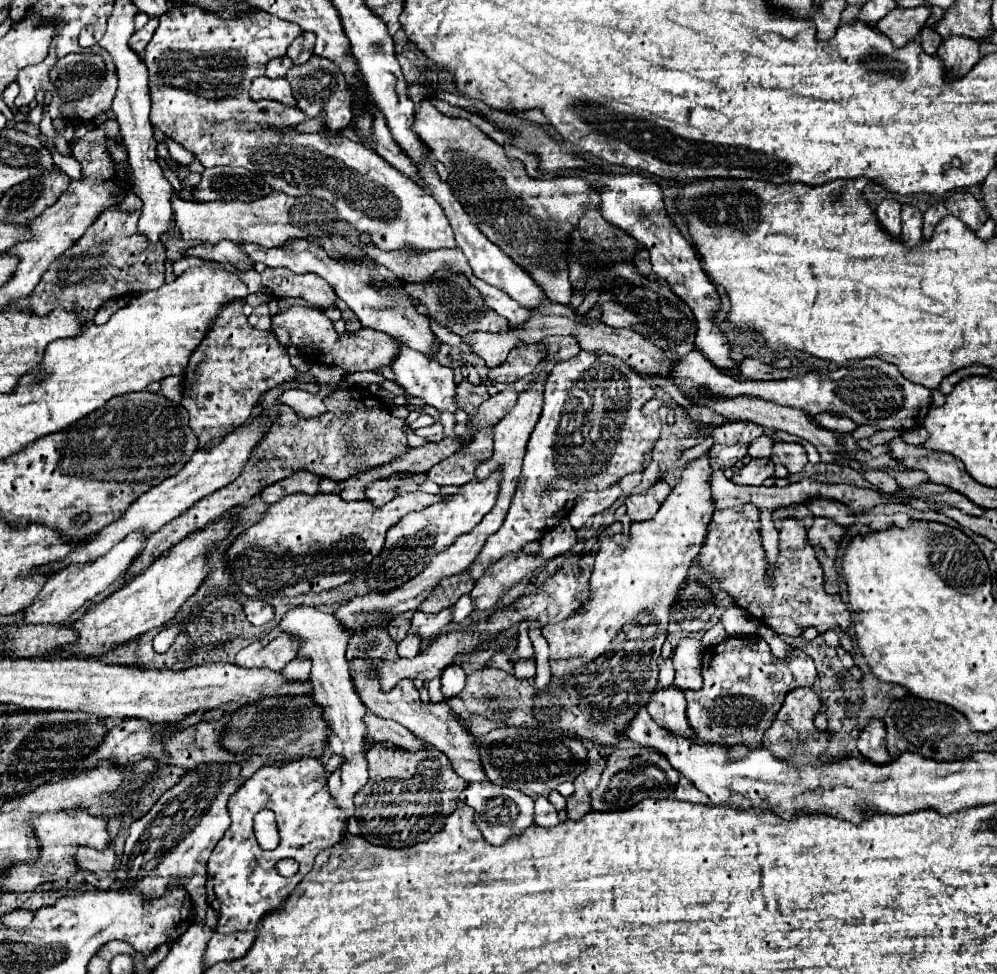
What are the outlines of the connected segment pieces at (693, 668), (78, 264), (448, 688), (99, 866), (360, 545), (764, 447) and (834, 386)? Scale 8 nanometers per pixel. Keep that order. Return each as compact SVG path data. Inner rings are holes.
M684 639L680 647L676 647L676 653L672 657L674 667L676 667L674 687L682 691L702 689L702 675L700 675L702 651L704 651L702 643L692 641L692 639Z
M118 207L106 209L62 257L58 257L30 295L30 305L36 315L48 315L64 305L68 311L80 315L80 321L90 323L96 311L112 297L158 289L164 285L164 243L150 243L138 231L140 211L128 213Z
M452 665L452 667L444 669L444 673L442 673L442 677L440 677L444 699L452 699L452 697L460 695L460 691L464 689L464 681L466 681L466 675L464 675L462 667Z
M80 847L76 853L76 863L80 865L80 869L96 873L98 877L106 877L114 869L114 861L116 861L116 855L112 847L108 847L106 851Z
M424 491L402 493L394 501L386 503L384 507L374 507L368 499L360 501L344 501L340 495L288 495L278 503L270 505L268 513L262 521L250 527L244 535L240 535L226 553L230 569L234 573L236 585L240 587L242 595L252 599L266 599L266 597L296 597L302 593L312 591L328 591L338 585L344 585L352 579L352 573L360 573L370 565L370 561L380 553L386 531L400 521L404 515L412 511L420 511L436 501L444 501L446 495L428 495Z
M762 435L758 441L752 441L748 445L748 455L750 457L770 457L772 455L772 445L774 443L766 435Z
M690 351L686 357L674 363L672 367L674 379L692 379L698 385L704 385L708 391L720 397L736 397L736 395L750 395L760 397L766 401L774 401L778 405L796 407L810 415L818 413L836 413L856 421L858 425L876 425L880 429L910 429L922 417L926 417L932 391L924 385L916 385L902 377L896 365L880 361L880 359L864 359L852 367L842 367L832 373L818 375L808 373L800 377L792 377L786 381L734 381L730 375L720 373L700 351ZM908 395L908 399L906 399Z

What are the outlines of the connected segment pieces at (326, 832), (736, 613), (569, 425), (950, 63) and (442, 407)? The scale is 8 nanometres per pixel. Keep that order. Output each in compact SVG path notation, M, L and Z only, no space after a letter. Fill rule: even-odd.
M302 757L284 765L260 767L232 795L228 805L232 825L208 859L206 893L208 905L218 913L216 931L256 931L264 915L284 905L294 887L314 867L316 855L344 839L348 817L342 815L336 801L332 801L326 779L328 773L322 757ZM262 809L272 809L276 813L280 845L274 851L262 851L254 837L254 815ZM286 857L300 863L300 871L294 877L276 873L276 863Z
M740 607L726 609L720 621L724 623L730 637L744 637L758 633L758 621L754 617L748 617L748 613L744 613L744 609Z
M580 351L576 357L560 361L552 367L544 391L544 409L530 435L528 449L524 455L518 491L512 497L512 505L504 519L504 525L494 535L488 537L482 553L468 569L474 581L482 577L484 571L492 563L496 563L502 555L518 553L526 543L538 541L546 529L552 529L556 523L568 517L580 493L608 489L624 475L642 471L644 453L652 449L660 437L660 417L642 413L644 403L650 401L654 395L656 391L648 381L648 377L642 377L628 363L608 353Z
M948 37L940 43L936 55L942 59L948 79L960 79L980 61L978 45L980 41L968 37Z
M400 345L396 361L392 363L392 371L396 375L396 381L406 389L406 393L410 397L418 397L426 405L432 405L438 411L450 411L450 413L458 411L456 399L454 399L456 397L456 383L454 383L454 375L452 375L450 367L440 365L436 359L428 359L426 355L410 349L408 345Z

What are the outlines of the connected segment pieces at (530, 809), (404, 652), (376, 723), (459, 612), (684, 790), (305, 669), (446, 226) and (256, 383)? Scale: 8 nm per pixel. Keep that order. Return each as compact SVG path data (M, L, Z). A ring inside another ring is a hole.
M490 781L470 783L460 793L460 801L466 803L466 805L470 805L474 809L474 821L476 821L478 829L482 831L484 839L490 845L502 845L512 835L522 833L526 827L530 827L534 823L534 817L532 817L532 813L534 813L534 801L528 795L524 795L522 791L516 791L516 789L498 787L498 785L490 783Z
M408 633L400 643L398 643L398 655L400 657L416 657L420 653L420 647L422 647L422 641L418 637L412 637L412 633Z
M368 711L364 715L364 723L366 723L368 737L372 737L374 741L398 743L398 745L406 747L408 751L418 751L418 749L424 749L426 747L426 743L422 739L412 737L412 733L408 729L404 729L400 723L386 721L386 719L374 715L372 711Z
M462 595L460 599L458 599L458 603L452 607L454 611L452 611L452 617L454 617L454 623L462 623L466 617L470 617L472 613L474 613L474 603L472 603L472 599L470 599L470 595Z
M682 777L680 779L680 785L676 787L676 791L674 791L676 795L680 795L680 801L686 801L686 799L690 799L690 801L694 801L694 797L696 797L696 803L702 803L702 793L700 791L696 791L696 787L686 779L686 777Z
M298 655L296 659L292 659L284 669L284 677L288 679L296 679L296 681L302 681L302 679L308 679L310 677L310 669L312 669L312 661L308 661L308 657L304 655Z
M172 7L164 17L160 17L160 25L146 47L146 67L150 73L150 97L152 97L152 113L150 121L154 127L164 131L166 137L182 145L186 151L194 153L204 167L230 165L230 167L246 167L258 171L274 191L282 191L292 197L316 195L336 205L340 219L352 223L356 229L370 233L376 247L384 251L402 249L404 245L412 245L420 251L454 247L452 227L442 211L442 207L434 201L432 195L416 181L404 177L396 171L388 161L380 155L372 153L370 147L360 141L344 137L344 141L324 141L324 137L296 133L292 125L298 125L306 119L306 115L296 107L286 107L276 101L252 101L248 97L248 89L254 77L266 73L266 63L272 57L286 55L288 45L302 35L302 29L296 23L278 19L266 11L256 11L252 17L224 21L214 13L206 13L196 7Z
M240 299L228 303L218 315L214 327L192 353L184 371L182 405L190 415L192 431L200 439L200 449L204 449L212 439L224 437L224 433L236 425L246 423L254 415L252 409L258 405L260 395L264 393L262 389L294 381L298 375L300 373L292 367L286 347L278 343L276 335L272 331L254 329L242 313Z

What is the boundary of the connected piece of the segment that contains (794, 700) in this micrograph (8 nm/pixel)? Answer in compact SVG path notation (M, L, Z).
M794 689L786 695L784 705L772 723L772 727L764 733L762 747L770 749L774 757L780 757L782 761L792 761L792 765L814 765L820 755L826 753L826 741L828 733L814 727L814 717L820 711L822 701L812 689Z

